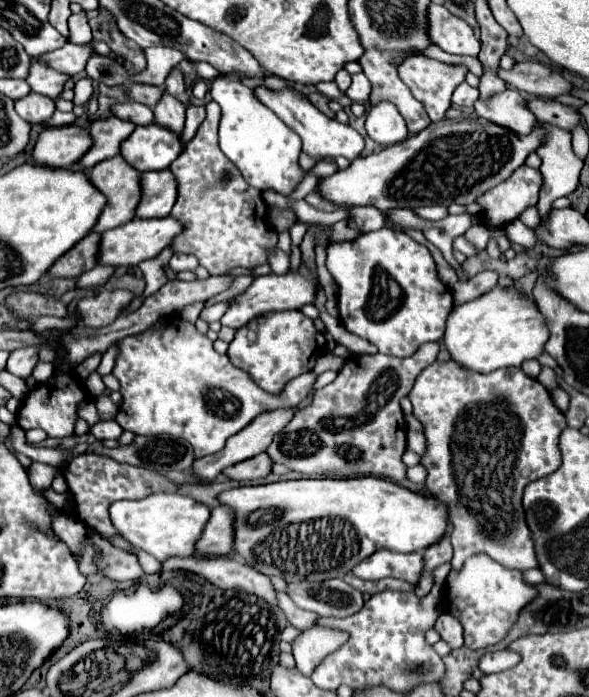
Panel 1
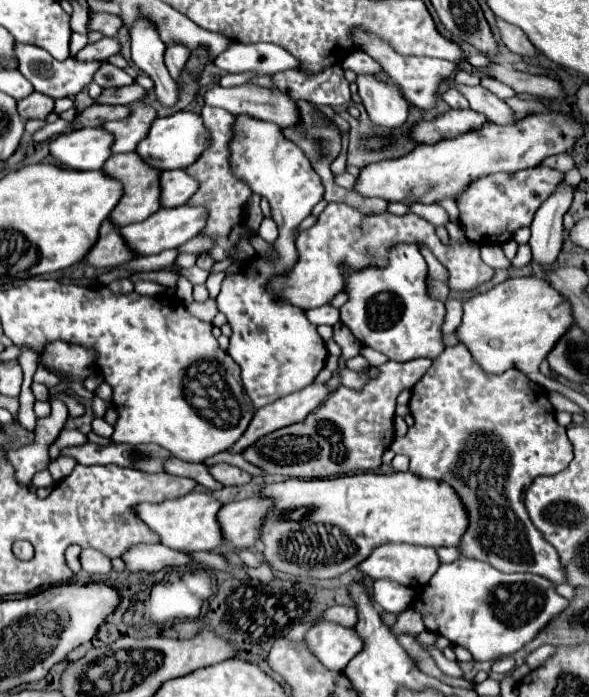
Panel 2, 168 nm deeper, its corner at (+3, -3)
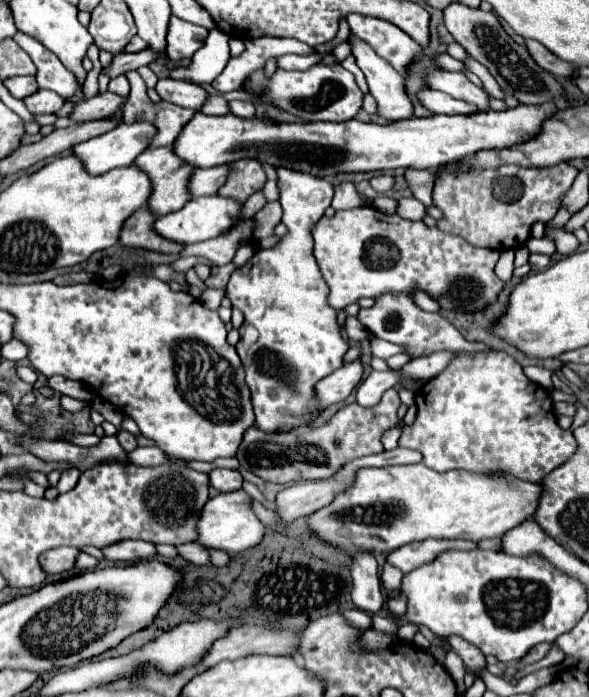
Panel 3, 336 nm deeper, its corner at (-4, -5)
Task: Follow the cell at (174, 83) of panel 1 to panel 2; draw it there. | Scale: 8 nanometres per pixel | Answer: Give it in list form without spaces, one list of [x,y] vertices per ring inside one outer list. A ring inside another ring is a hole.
[[[172,44],[172,46],[166,48],[164,62],[166,62],[166,68],[168,68],[168,72],[174,80],[178,80],[178,76],[180,76],[188,58],[190,58],[190,50],[182,44]]]

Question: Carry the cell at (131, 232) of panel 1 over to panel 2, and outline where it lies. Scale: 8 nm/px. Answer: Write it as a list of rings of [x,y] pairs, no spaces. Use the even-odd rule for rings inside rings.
[[[178,206],[178,208],[160,208],[156,214],[152,214],[150,218],[146,218],[144,222],[136,222],[136,224],[128,224],[122,228],[122,236],[126,238],[128,246],[140,254],[160,254],[166,248],[178,248],[182,244],[186,244],[190,238],[198,236],[208,220],[208,212],[204,206]]]

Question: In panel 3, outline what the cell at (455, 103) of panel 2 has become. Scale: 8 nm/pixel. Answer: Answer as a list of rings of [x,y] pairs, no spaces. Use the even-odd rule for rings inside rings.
[[[449,86],[449,88],[451,88],[451,94],[443,94],[443,92],[437,92],[431,88],[421,90],[419,100],[433,114],[473,114],[473,112],[477,112],[477,106],[473,106],[465,100],[451,98],[451,96],[453,97],[453,86]]]

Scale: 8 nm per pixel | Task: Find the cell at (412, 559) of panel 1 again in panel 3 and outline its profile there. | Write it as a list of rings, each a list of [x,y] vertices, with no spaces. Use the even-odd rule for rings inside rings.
[[[423,540],[393,550],[391,554],[385,556],[385,560],[387,564],[407,574],[427,562],[433,562],[443,550],[473,550],[473,548],[477,548],[477,544],[469,540]]]

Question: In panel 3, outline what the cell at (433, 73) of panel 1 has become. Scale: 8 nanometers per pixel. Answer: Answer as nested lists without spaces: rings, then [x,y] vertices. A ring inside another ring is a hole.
[[[349,14],[347,22],[351,36],[367,42],[375,54],[385,58],[395,70],[399,70],[399,74],[407,74],[407,66],[413,64],[419,54],[423,54],[423,48],[415,40],[385,20]]]

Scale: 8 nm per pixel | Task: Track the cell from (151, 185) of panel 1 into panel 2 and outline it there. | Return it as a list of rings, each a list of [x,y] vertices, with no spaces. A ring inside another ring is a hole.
[[[164,170],[160,174],[162,206],[174,208],[186,204],[198,190],[198,182],[184,170]]]

